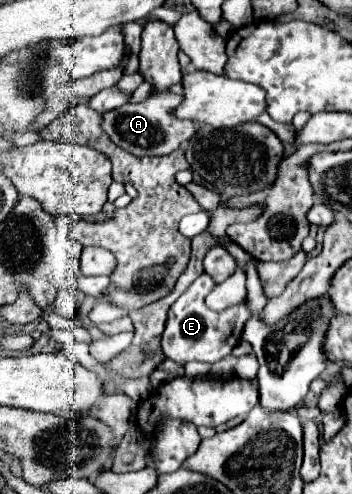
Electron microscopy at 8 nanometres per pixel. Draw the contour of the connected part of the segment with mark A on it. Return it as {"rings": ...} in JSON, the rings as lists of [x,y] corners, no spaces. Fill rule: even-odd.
{"rings":[[[159,92],[159,96],[149,96],[139,104],[123,104],[115,112],[103,114],[103,130],[111,136],[111,142],[119,144],[123,150],[135,156],[163,156],[181,148],[195,136],[197,128],[191,120],[181,120],[175,116],[175,108],[183,102],[181,94]]]}

